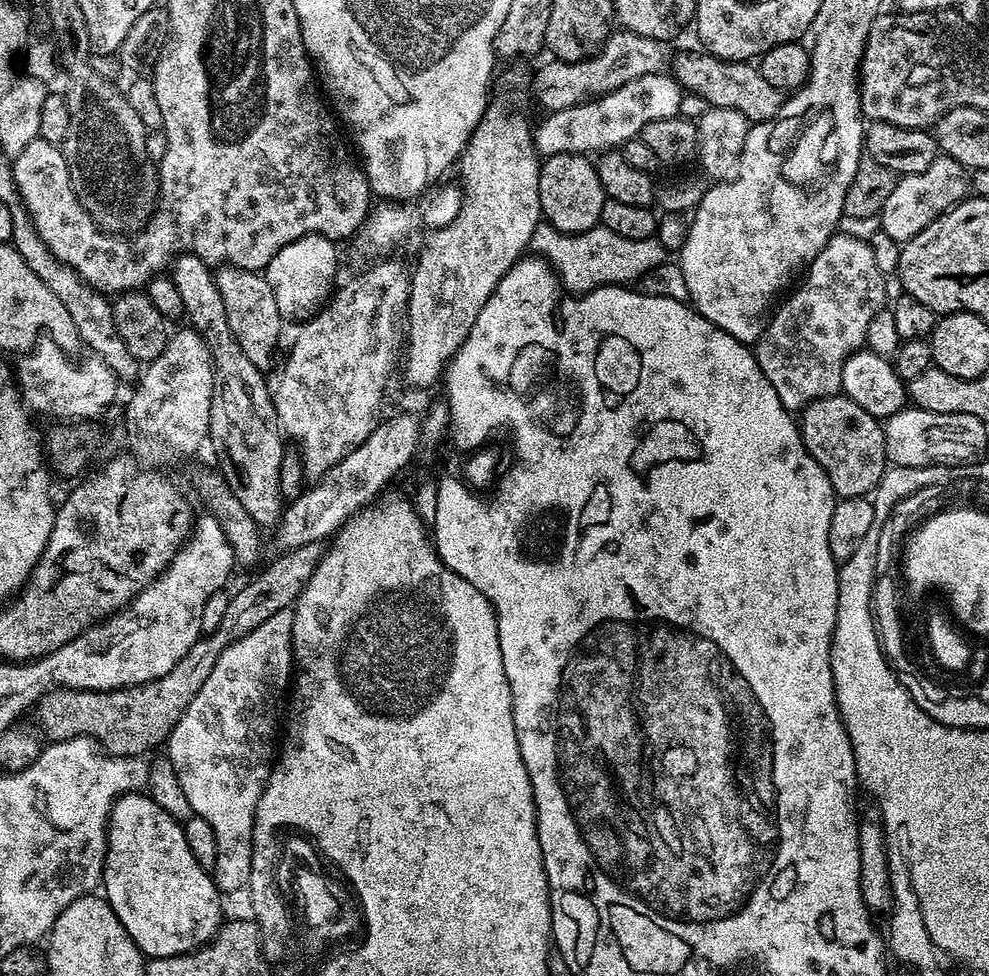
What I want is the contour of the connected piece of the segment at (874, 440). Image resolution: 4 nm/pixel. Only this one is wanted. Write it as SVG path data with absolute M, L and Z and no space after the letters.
M837 394L815 400L799 413L800 437L806 450L822 466L830 478L833 493L840 498L868 498L875 493L889 463L884 445L884 428L877 417L870 415L849 396Z

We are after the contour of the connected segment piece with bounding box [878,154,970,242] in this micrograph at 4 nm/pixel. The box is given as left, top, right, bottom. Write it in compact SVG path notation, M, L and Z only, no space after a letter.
M943 154L937 155L936 161L926 170L909 176L901 175L896 181L890 198L886 198L886 206L882 206L878 217L879 227L890 238L901 242L914 238L930 222L934 222L941 214L953 208L970 192L970 176L957 160L951 160Z

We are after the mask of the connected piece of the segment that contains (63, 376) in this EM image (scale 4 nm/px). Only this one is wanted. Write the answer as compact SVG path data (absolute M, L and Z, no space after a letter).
M50 338L37 340L36 345L17 360L20 361L14 364L14 375L20 399L29 413L37 417L53 416L56 422L92 422L100 418L96 416L102 415L116 396L118 381L110 366L95 358L79 364Z

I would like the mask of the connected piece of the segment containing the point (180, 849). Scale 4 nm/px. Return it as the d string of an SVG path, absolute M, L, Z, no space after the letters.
M127 793L112 806L102 892L114 914L118 914L126 934L148 958L197 951L222 927L222 896L215 879L190 854L181 821L166 814L147 794Z

